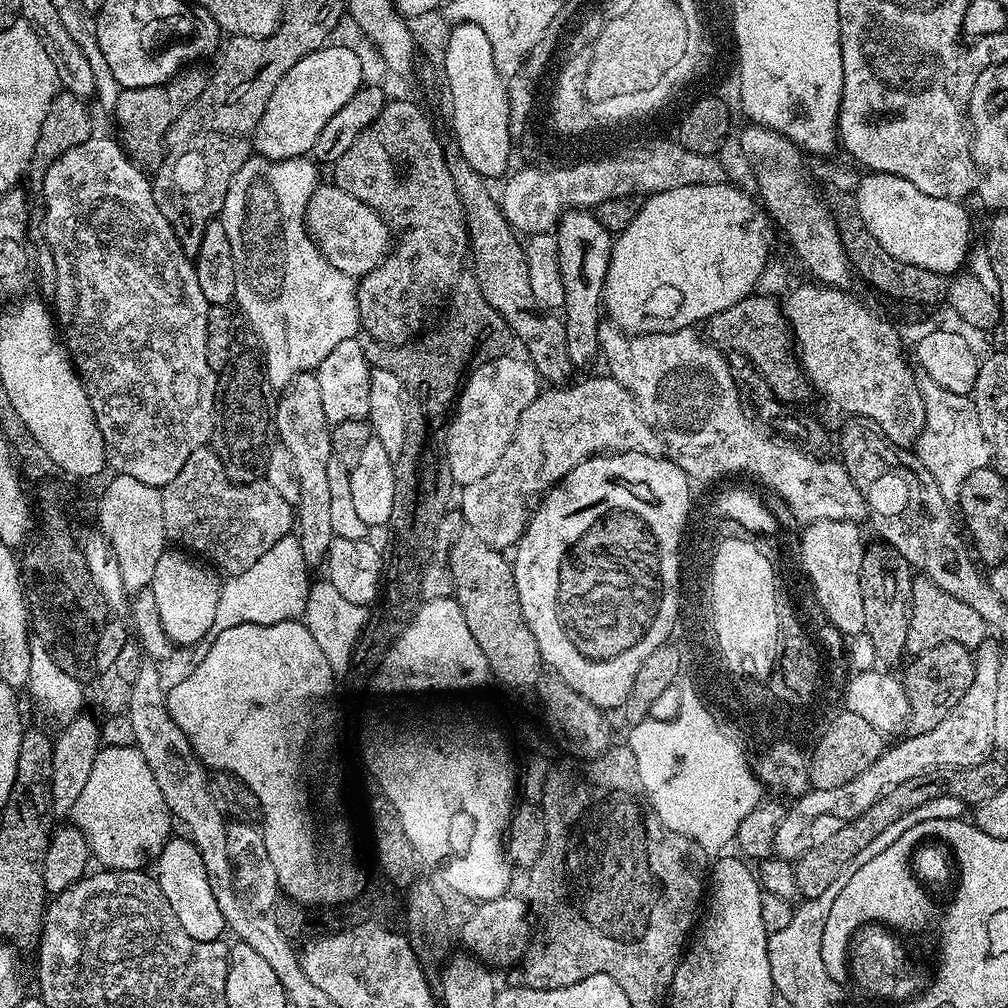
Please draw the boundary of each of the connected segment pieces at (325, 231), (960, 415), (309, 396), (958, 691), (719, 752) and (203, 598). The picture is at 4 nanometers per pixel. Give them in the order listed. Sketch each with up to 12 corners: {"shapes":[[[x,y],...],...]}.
{"shapes":[[[335,182],[304,222],[330,266],[370,274],[394,244],[384,219]],[[927,378],[914,451],[950,502],[991,465],[971,395]],[[315,371],[274,404],[274,432],[294,457],[294,524],[304,560],[325,563],[332,429]],[[967,643],[911,657],[913,733],[934,730],[974,682]],[[685,706],[626,737],[652,809],[709,854],[762,803],[743,748]],[[166,550],[150,587],[173,645],[208,636],[221,573]]]}

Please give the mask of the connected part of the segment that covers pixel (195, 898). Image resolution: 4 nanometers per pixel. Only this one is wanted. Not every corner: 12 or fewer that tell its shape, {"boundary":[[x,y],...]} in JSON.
{"boundary":[[169,838],[154,875],[182,930],[221,939],[222,912],[190,839]]}

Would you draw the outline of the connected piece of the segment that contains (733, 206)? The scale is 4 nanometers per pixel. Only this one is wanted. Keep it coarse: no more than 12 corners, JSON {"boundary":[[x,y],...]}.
{"boundary":[[735,183],[653,192],[603,307],[677,332],[752,292],[764,216]]}

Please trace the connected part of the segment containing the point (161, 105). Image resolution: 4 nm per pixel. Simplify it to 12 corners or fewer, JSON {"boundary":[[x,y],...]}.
{"boundary":[[192,66],[164,84],[121,91],[114,113],[141,169],[164,160],[170,126],[208,82]]}

